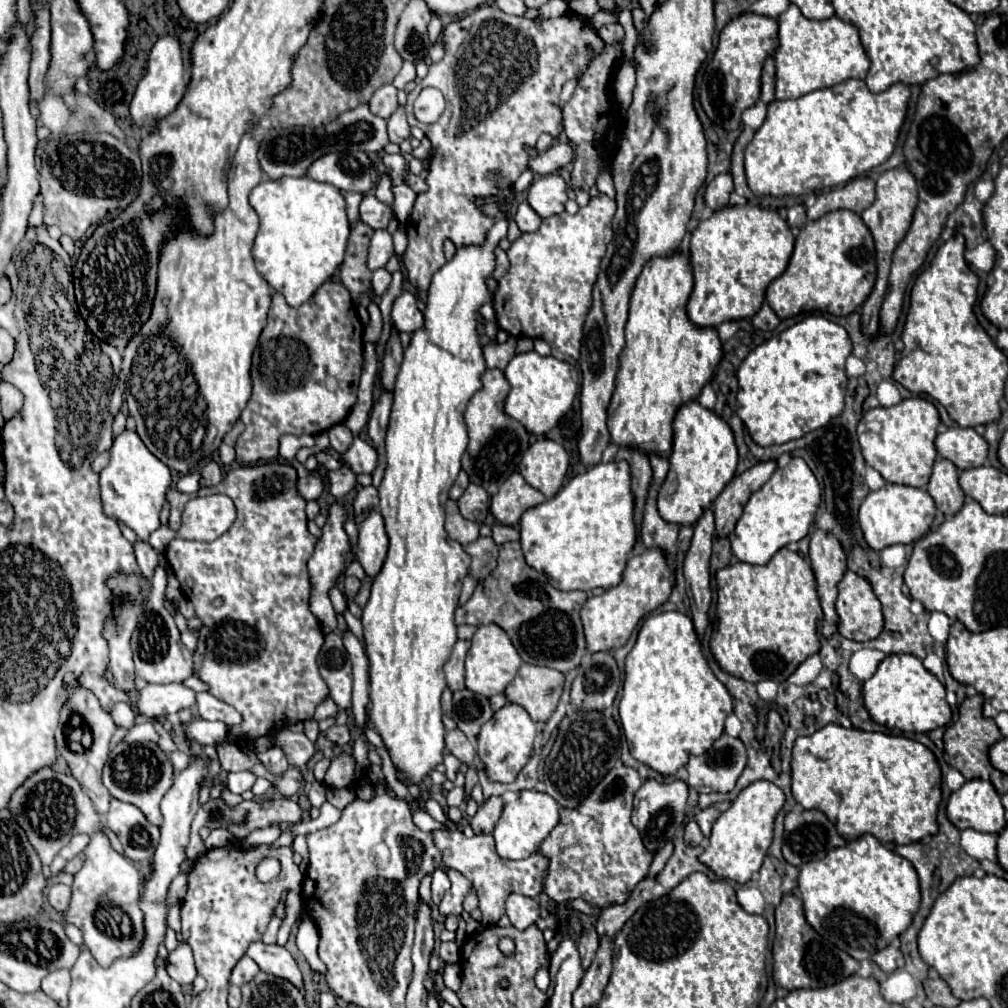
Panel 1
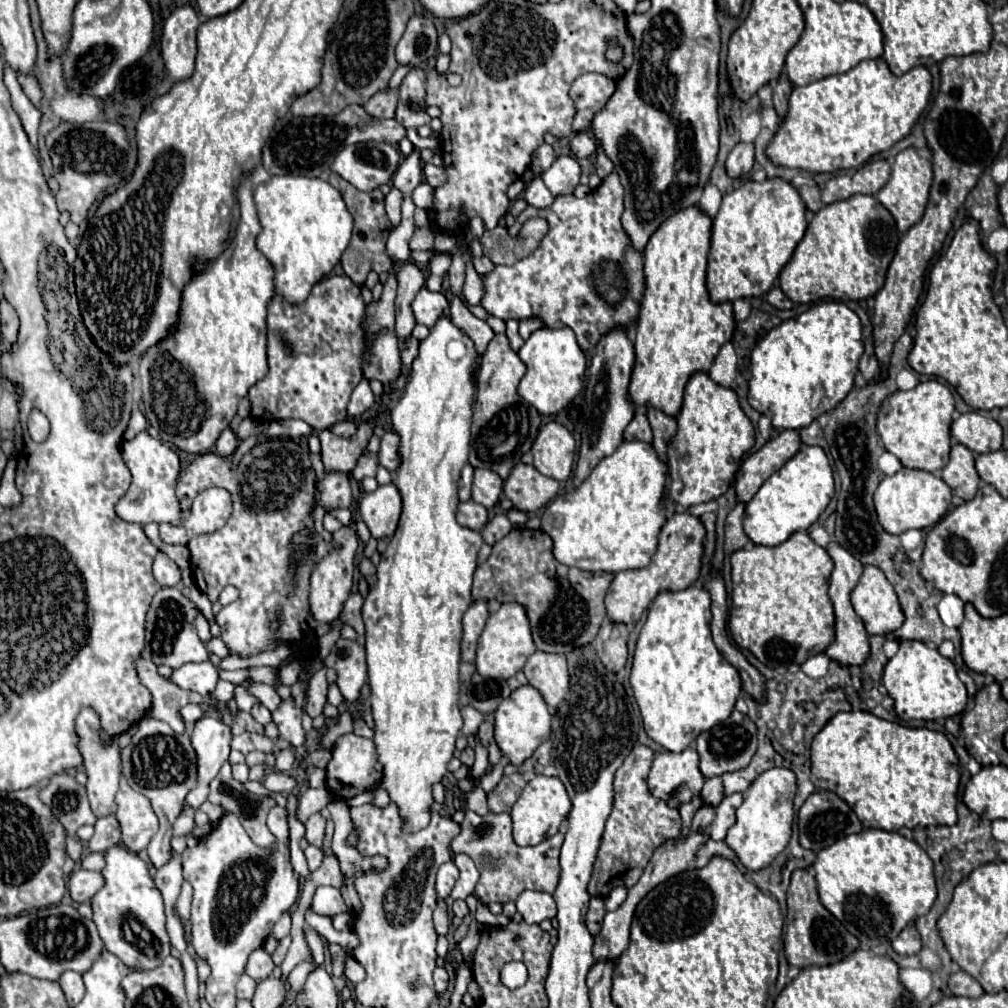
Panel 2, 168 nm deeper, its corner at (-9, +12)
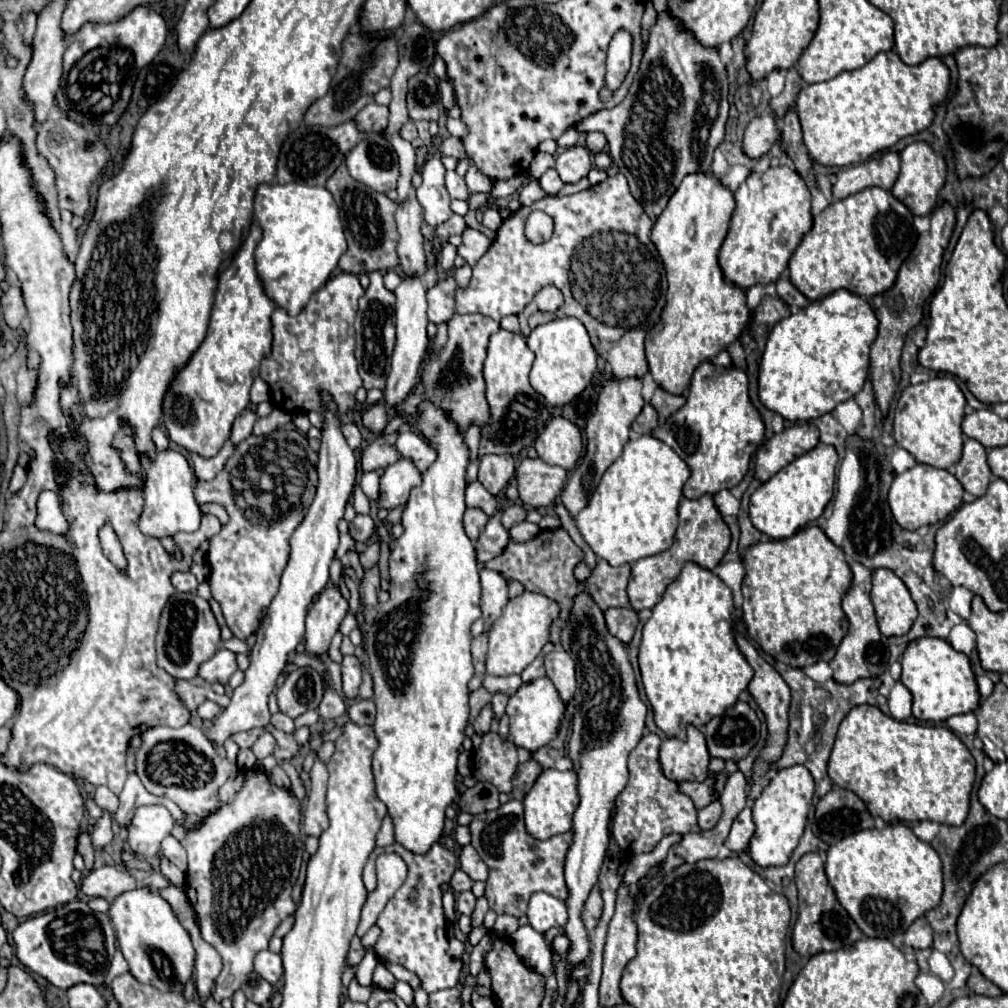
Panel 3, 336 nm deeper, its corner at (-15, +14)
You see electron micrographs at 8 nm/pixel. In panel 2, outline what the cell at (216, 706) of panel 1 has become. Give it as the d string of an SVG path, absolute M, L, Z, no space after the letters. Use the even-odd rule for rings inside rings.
M255 704L255 706L249 710L249 714L251 714L259 724L267 724L267 722L271 722L271 712L269 712L263 704Z

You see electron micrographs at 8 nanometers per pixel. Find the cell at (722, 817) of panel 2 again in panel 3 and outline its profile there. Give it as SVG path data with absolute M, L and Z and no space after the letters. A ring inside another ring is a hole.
M743 808L741 814L735 818L733 822L733 828L731 828L731 834L729 838L725 840L725 846L737 854L737 852L745 852L747 850L747 844L751 840L751 836L755 834L755 824L753 824L753 818L751 818L751 808Z

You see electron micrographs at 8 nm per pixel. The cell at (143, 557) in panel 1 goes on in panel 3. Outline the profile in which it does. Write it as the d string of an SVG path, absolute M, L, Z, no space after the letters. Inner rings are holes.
M177 572L171 578L177 592L195 592L197 590L197 578L191 572Z

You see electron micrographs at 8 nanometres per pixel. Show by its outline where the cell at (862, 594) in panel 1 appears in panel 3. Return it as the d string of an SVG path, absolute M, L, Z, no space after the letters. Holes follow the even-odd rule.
M879 568L873 572L871 600L883 636L903 636L911 630L917 618L917 606L903 580L891 570Z

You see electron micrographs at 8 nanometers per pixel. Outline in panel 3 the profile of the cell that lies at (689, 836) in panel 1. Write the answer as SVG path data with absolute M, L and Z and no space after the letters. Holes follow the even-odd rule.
M717 800L711 802L709 806L701 808L699 810L699 826L701 826L701 830L711 830L719 822L719 816L721 816L721 804Z

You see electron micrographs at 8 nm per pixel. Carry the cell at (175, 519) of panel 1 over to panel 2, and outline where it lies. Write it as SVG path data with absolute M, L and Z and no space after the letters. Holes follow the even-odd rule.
M269 440L253 446L245 458L241 460L237 470L229 470L229 458L221 458L217 454L203 454L197 456L179 476L177 480L177 498L183 511L190 509L193 498L211 486L223 486L231 492L233 496L233 514L229 522L221 528L221 532L213 534L201 534L195 540L189 540L187 548L191 552L191 570L195 584L205 592L205 596L211 602L219 600L219 592L227 584L235 584L239 588L239 598L233 604L227 604L221 608L221 612L215 616L221 636L225 646L229 648L231 654L237 656L253 656L261 652L271 652L279 644L293 644L297 646L297 656L301 658L311 658L315 656L313 644L311 644L311 628L309 628L309 574L316 564L316 547L323 540L315 529L313 522L313 494L315 494L315 472L311 466L309 452L305 452L299 444L293 440ZM308 530L311 538L311 547L308 553L299 561L299 564L293 564L293 536L297 532ZM279 620L279 628L273 630L273 622Z

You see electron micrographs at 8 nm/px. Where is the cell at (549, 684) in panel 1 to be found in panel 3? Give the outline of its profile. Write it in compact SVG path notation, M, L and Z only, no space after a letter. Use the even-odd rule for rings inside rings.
M555 648L551 654L545 656L545 668L547 668L547 676L553 680L555 688L559 690L561 700L569 702L577 688L575 662L569 658L569 654L563 648Z

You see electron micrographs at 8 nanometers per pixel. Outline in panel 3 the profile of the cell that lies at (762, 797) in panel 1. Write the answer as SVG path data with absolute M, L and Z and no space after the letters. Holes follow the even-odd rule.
M789 766L777 772L769 786L753 804L753 822L757 826L755 836L751 838L749 852L759 866L785 866L791 852L797 848L799 838L807 826L807 814L811 808L815 792L815 782L811 772L805 766Z

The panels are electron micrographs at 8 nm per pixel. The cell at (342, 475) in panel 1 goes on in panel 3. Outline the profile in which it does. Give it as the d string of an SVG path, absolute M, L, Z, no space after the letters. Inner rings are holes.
M397 432L395 434L383 434L381 438L377 438L373 444L369 444L363 450L363 458L361 458L363 472L371 472L379 466L387 468L399 460L399 452L395 452L397 436L399 436Z

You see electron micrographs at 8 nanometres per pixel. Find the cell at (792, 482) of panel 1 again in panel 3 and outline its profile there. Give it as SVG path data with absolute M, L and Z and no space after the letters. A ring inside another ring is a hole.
M817 444L813 450L795 458L789 466L763 482L751 494L749 516L753 526L769 538L789 538L809 522L817 520L823 514L827 502L833 498L837 460L839 456L833 446Z

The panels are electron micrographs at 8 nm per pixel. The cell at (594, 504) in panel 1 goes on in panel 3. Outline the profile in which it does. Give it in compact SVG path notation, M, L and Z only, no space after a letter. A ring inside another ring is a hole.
M651 434L635 436L623 446L623 456L617 458L601 478L599 488L591 496L587 508L583 508L575 516L575 524L583 534L585 542L591 550L607 560L611 566L633 564L641 558L665 552L673 544L673 536L677 530L677 504L681 500L683 484L689 478L689 466L661 440Z

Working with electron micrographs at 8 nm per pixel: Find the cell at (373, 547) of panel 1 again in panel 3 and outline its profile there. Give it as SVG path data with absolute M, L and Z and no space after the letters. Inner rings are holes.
M399 458L395 464L385 468L385 474L381 476L381 494L377 504L391 510L399 504L407 502L407 496L411 488L419 486L421 472L411 464L411 460Z

